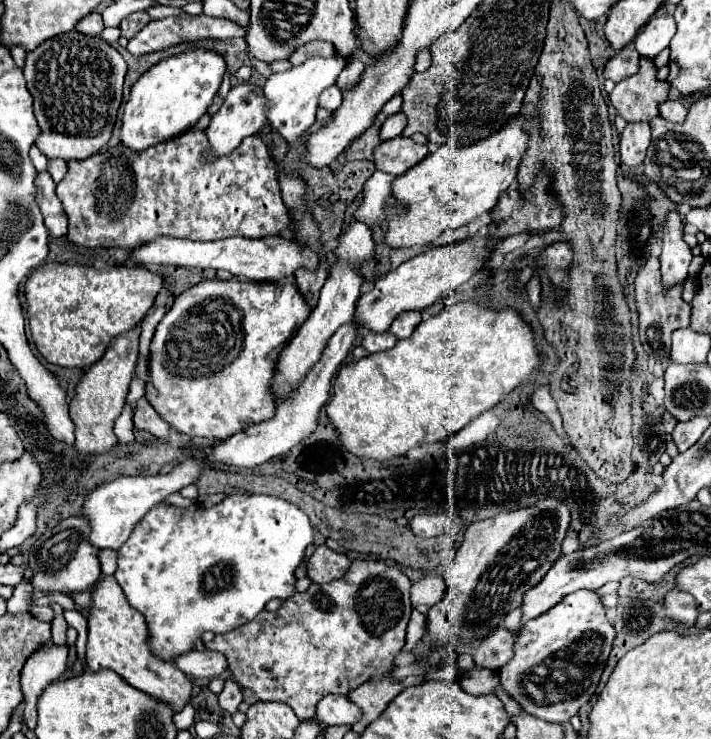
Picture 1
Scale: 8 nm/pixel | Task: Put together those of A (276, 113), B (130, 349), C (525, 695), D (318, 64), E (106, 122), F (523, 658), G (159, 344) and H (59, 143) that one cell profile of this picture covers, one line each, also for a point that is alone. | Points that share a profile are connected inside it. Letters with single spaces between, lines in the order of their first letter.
A D
B
C F
E H
G

